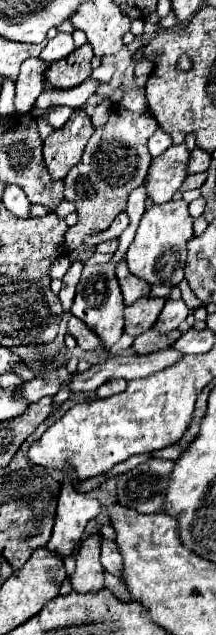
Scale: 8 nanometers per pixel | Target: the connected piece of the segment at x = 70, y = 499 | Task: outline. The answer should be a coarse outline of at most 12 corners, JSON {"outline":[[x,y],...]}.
{"outline":[[65,481],[47,547],[61,559],[81,545],[85,525],[101,513]]}

